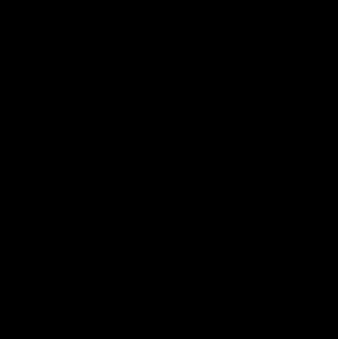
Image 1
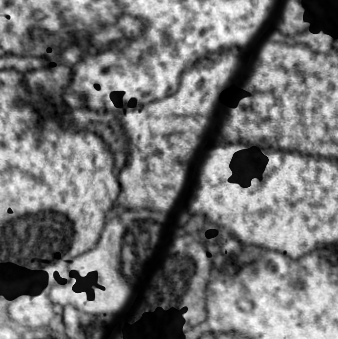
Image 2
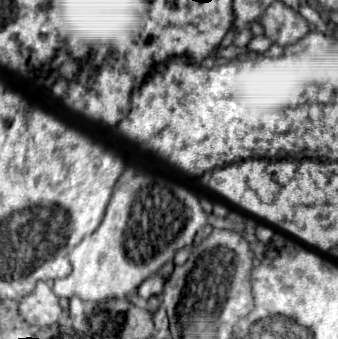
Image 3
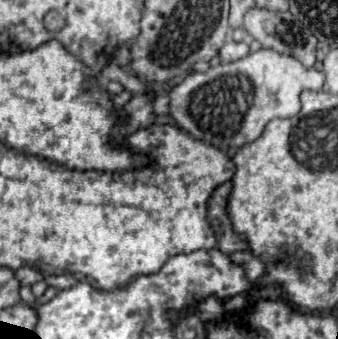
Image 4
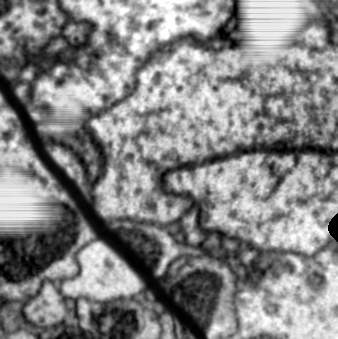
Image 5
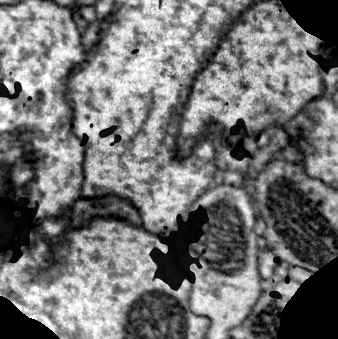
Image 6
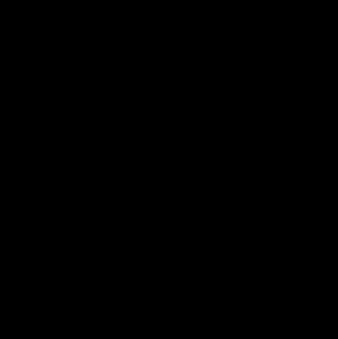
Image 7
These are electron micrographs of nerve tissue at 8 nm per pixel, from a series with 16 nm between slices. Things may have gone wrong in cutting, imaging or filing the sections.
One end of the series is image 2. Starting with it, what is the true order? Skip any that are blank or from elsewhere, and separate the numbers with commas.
2, 5, 3, 6, 4

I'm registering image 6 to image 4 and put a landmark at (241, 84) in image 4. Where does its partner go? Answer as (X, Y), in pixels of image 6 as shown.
(232, 262)

